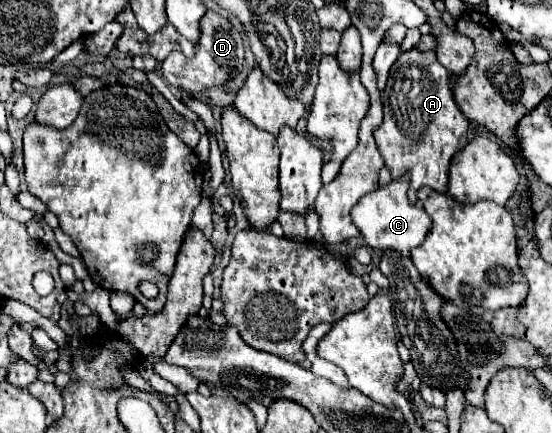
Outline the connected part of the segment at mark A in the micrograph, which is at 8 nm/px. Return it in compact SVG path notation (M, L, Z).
M413 48L401 52L395 66L391 66L383 90L383 122L375 128L375 142L393 178L399 178L405 170L411 172L411 204L417 202L417 190L421 186L431 186L437 192L447 190L449 160L469 140L469 122L453 98L453 84L455 78L437 62L435 52Z

